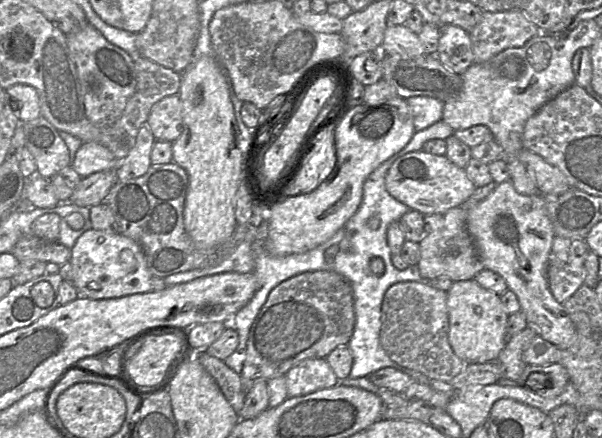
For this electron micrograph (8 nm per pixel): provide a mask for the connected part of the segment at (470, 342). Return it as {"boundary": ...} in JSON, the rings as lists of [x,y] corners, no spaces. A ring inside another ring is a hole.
{"boundary":[[[474,279],[453,282],[447,291],[449,317],[449,344],[465,364],[481,364],[497,361],[508,337],[506,332],[509,314],[500,296],[483,288]]]}

